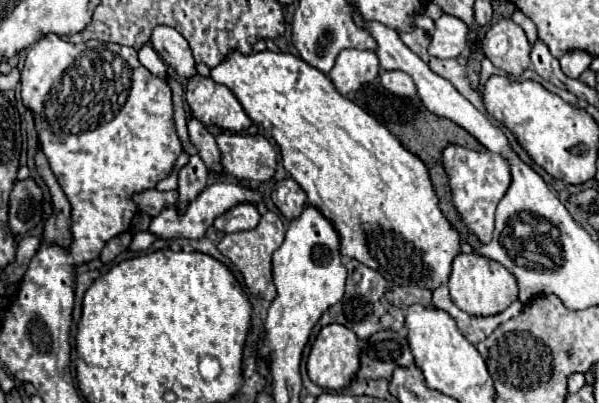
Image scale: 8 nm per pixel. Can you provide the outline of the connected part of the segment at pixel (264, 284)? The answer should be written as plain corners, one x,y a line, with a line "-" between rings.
267,212
261,216
261,222
257,228
247,230
247,232
233,232
233,234
225,234
221,238
221,242
217,244
217,248
221,250
223,256
227,256
235,270
243,276
245,286
249,288
249,292
255,298
267,300
271,302
275,298
275,286
273,286
273,276
271,276
271,254
281,246
285,236
285,222
279,214
275,212

